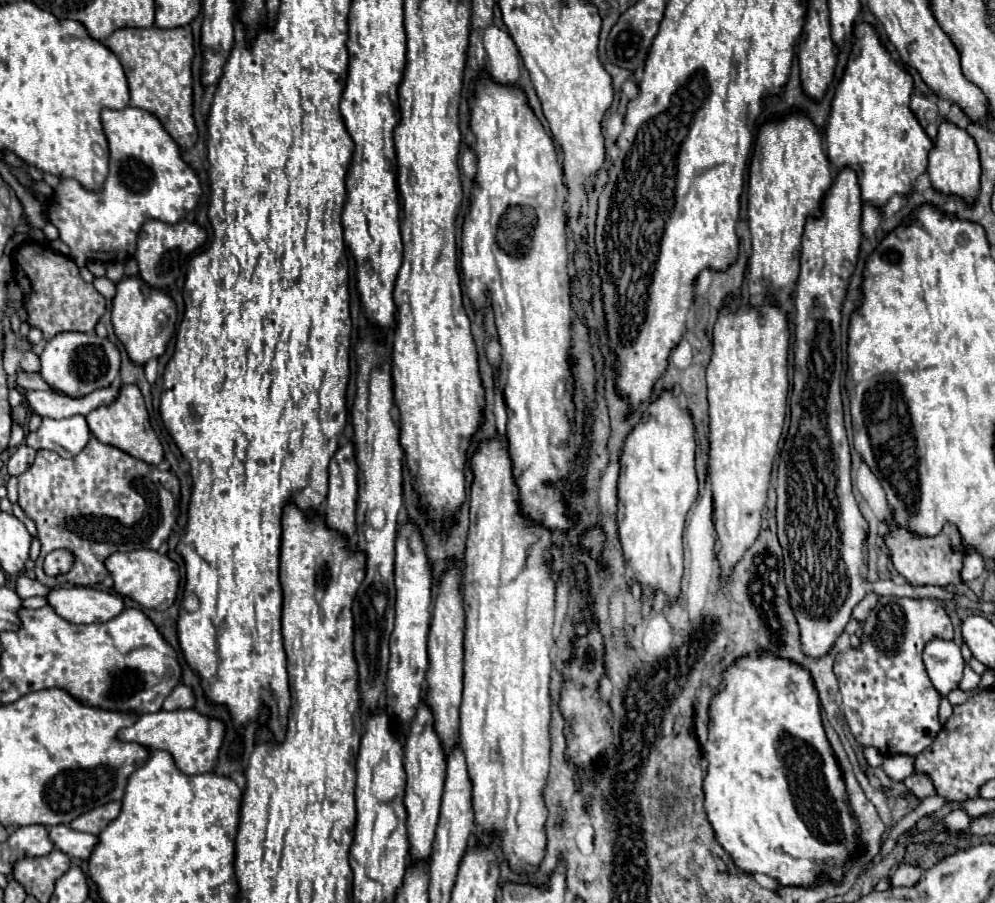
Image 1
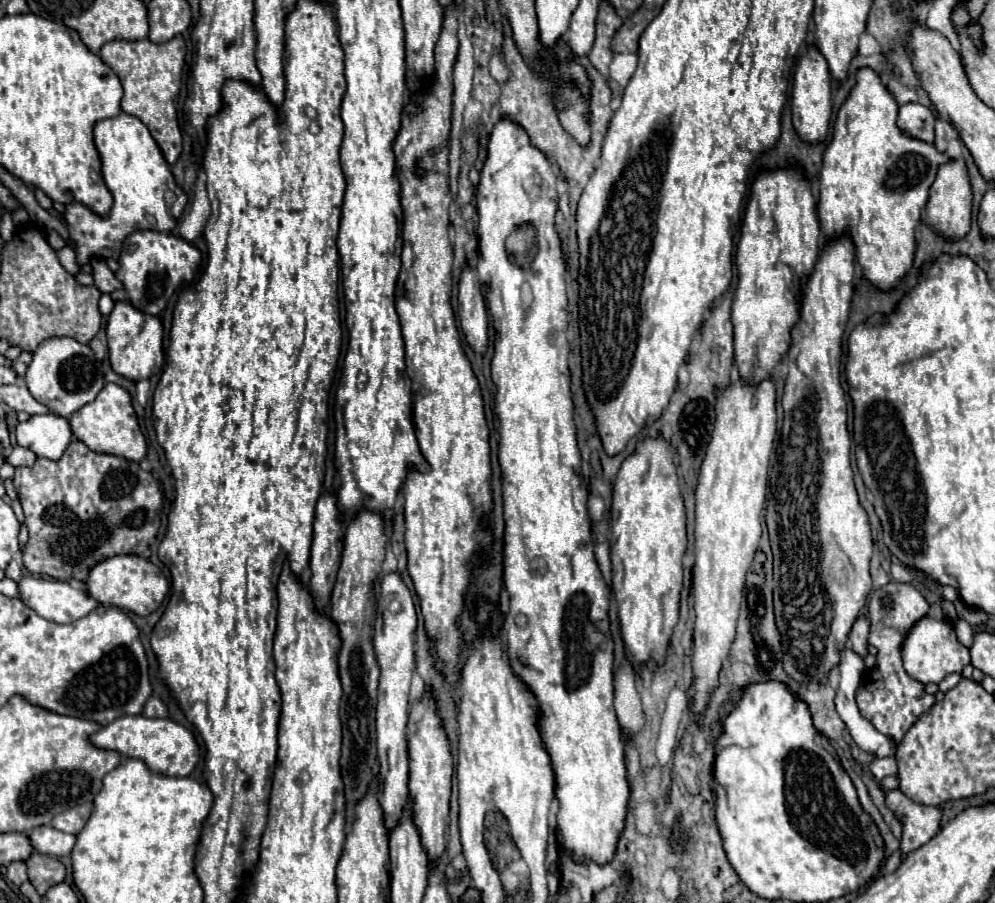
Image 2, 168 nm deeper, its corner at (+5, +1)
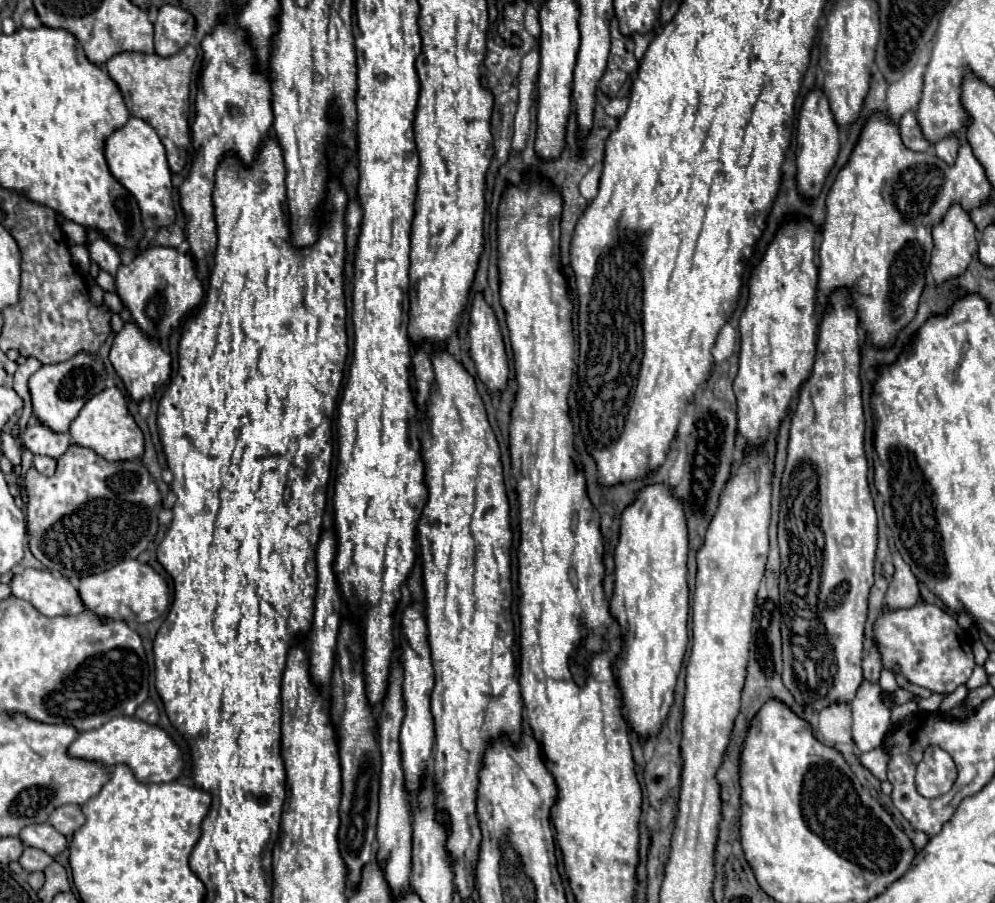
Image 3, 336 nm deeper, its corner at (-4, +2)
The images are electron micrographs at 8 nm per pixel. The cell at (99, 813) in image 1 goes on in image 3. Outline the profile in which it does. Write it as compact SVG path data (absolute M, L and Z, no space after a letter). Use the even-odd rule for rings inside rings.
M64 805L58 807L50 819L50 825L54 825L64 837L72 837L74 831L78 831L78 827L82 827L82 823L86 823L86 819L82 819L82 809L78 805Z

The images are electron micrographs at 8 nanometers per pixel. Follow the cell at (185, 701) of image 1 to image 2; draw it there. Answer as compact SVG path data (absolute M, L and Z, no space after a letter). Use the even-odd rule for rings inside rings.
M151 696L145 706L143 706L143 716L149 716L149 718L165 718L167 716L167 708L165 704L161 702L161 698L157 696Z

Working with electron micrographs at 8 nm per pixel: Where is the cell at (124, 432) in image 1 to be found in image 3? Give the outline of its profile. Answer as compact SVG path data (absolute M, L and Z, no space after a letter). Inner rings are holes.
M118 387L104 389L102 393L86 401L82 411L70 425L70 435L76 445L90 447L108 461L130 461L130 459L140 459L144 455L144 435L136 425L134 417L130 415L126 397Z

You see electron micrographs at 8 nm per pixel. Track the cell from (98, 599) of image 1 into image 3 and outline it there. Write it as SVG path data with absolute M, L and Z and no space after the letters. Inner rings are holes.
M20 569L10 581L12 595L32 603L46 617L78 615L86 607L68 579L56 579L50 571Z

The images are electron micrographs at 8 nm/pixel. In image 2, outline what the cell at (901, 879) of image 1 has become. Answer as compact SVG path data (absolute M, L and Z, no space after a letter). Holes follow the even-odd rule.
M899 788L885 792L885 804L903 824L903 856L907 856L911 850L917 850L921 844L927 844L937 834L943 816L943 806L915 804Z

